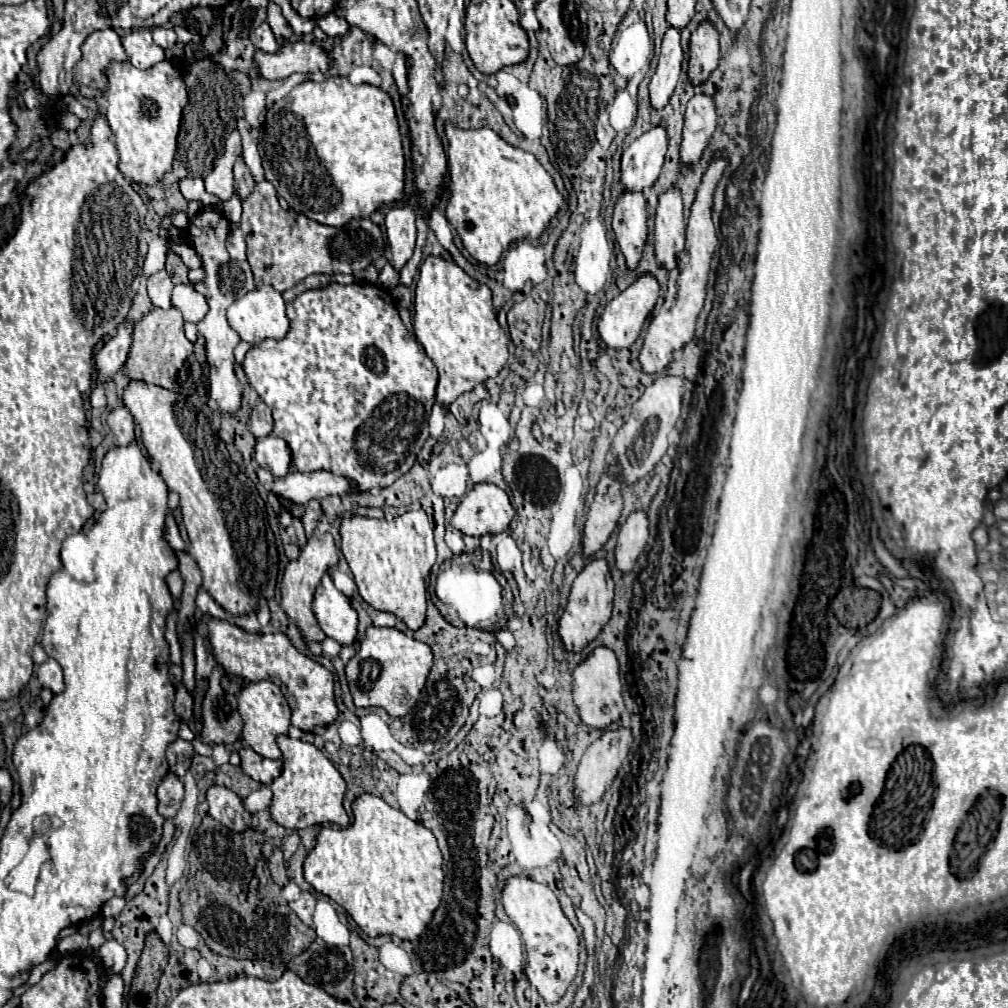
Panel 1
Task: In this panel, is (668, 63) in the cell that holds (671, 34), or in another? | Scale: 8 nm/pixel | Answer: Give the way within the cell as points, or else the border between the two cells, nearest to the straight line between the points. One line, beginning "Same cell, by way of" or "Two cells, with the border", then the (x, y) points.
Same cell, by way of (676, 53)

